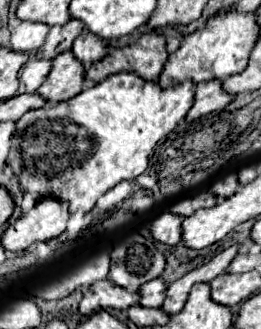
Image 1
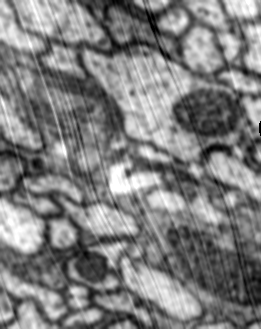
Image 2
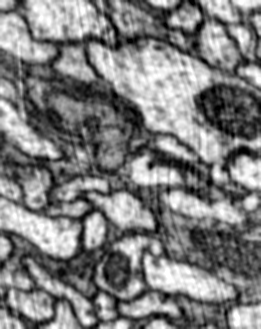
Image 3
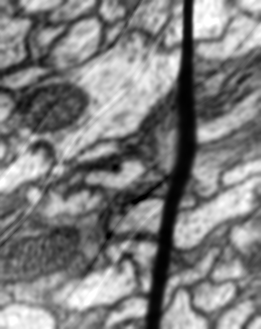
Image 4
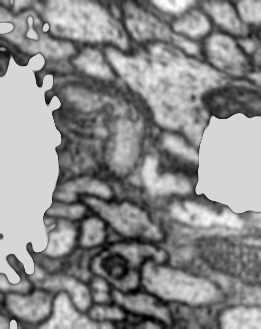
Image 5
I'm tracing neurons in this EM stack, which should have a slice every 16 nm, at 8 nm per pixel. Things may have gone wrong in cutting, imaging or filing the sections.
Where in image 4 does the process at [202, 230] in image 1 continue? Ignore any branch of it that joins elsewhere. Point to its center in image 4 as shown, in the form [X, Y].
[187, 230]

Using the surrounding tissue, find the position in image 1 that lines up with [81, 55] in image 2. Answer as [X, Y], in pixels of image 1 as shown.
[190, 95]

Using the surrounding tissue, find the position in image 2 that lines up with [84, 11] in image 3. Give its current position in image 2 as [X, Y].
[81, 20]

